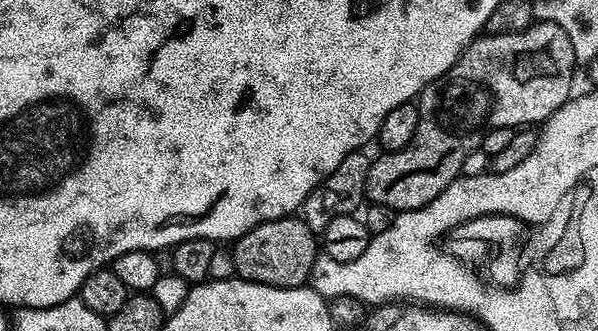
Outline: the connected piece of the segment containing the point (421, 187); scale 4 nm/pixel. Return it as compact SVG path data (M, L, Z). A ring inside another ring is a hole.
M534 21L523 32L486 33L474 38L457 63L443 76L439 76L439 80L427 84L420 94L417 102L419 128L415 128L411 144L401 150L382 153L382 158L374 157L370 161L365 185L366 199L374 206L386 206L394 212L423 208L459 177L464 160L471 152L480 150L487 130L504 126L529 128L544 123L563 103L569 101L574 93L573 66L577 65L571 39L567 37L567 32L563 32L563 28L559 28L559 24Z

